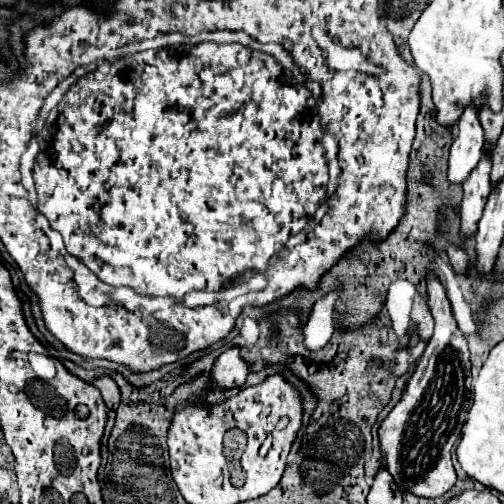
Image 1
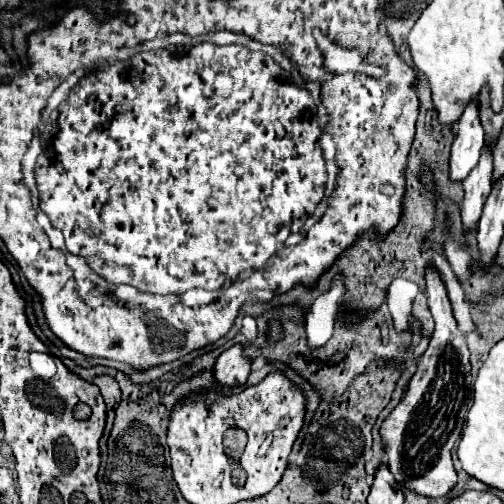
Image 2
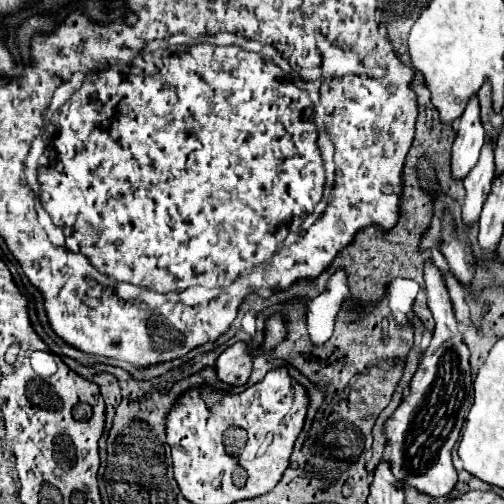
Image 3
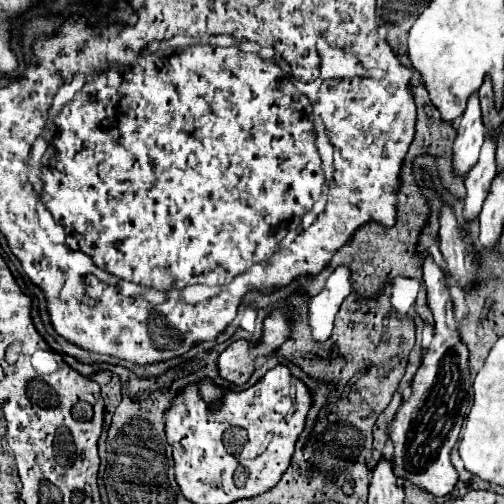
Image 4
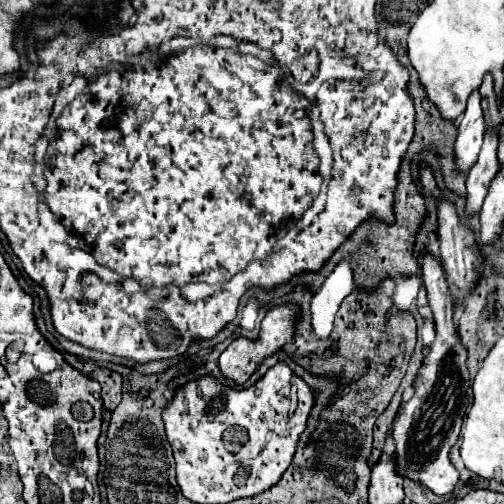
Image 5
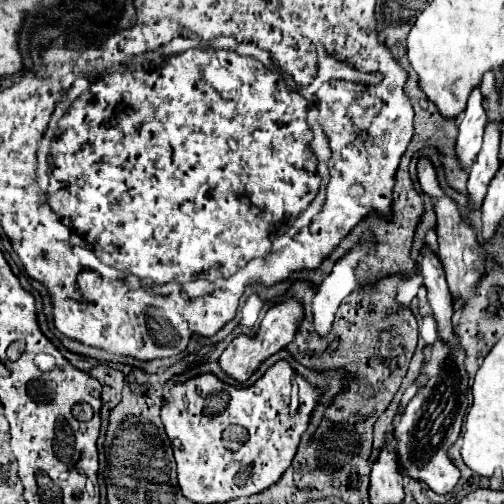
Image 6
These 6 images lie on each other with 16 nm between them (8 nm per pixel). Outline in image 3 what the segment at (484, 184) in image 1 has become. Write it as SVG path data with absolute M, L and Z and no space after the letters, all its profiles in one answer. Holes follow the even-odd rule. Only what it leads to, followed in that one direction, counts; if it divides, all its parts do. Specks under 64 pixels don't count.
M486 138L482 152L480 152L480 160L478 164L470 170L470 174L464 180L464 188L466 188L466 198L464 198L464 206L462 206L462 216L466 224L472 224L474 220L478 220L482 204L488 196L488 188L494 180L494 148L496 142L494 138Z

